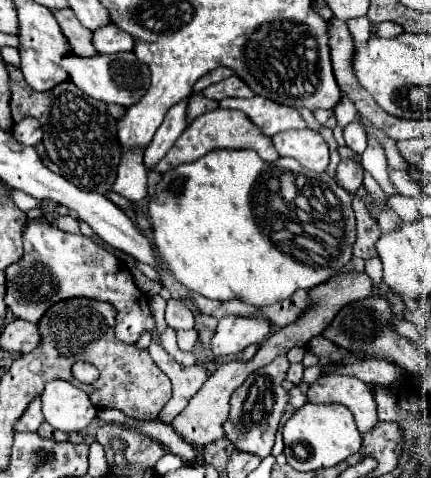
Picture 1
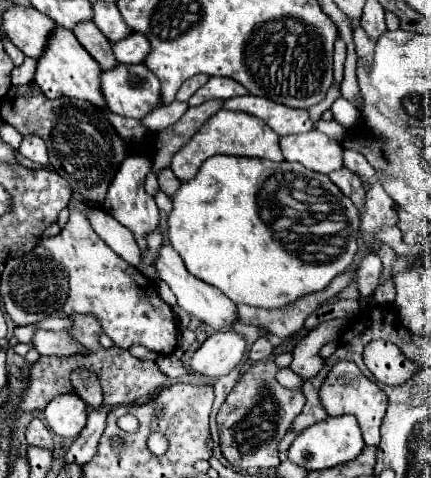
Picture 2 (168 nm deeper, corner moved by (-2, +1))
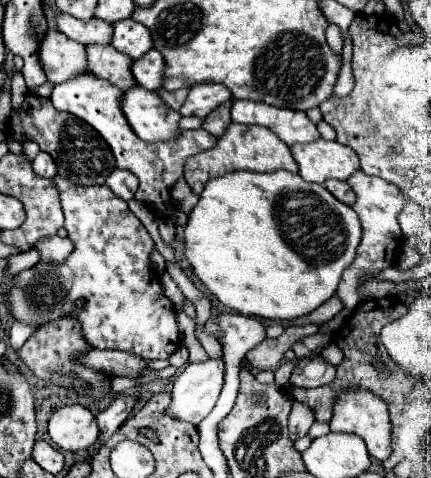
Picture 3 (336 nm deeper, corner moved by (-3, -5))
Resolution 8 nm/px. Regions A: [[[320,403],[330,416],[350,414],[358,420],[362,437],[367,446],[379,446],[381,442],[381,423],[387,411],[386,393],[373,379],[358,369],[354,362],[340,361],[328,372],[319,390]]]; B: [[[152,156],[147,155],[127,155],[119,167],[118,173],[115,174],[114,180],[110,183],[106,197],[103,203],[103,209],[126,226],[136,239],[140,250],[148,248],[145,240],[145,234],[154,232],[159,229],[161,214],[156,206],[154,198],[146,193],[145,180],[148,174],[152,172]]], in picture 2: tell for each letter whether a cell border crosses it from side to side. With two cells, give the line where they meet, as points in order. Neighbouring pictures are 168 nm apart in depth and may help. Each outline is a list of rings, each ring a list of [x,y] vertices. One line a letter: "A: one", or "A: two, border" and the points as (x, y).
A: one
B: one

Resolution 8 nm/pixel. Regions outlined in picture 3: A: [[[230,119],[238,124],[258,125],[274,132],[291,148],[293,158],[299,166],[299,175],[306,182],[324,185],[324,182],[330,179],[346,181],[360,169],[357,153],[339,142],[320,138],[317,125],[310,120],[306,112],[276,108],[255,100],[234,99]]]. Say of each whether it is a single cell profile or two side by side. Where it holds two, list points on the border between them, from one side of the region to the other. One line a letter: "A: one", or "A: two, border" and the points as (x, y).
A: two, border (319, 138), (305, 143), (295, 143), (290, 147)

